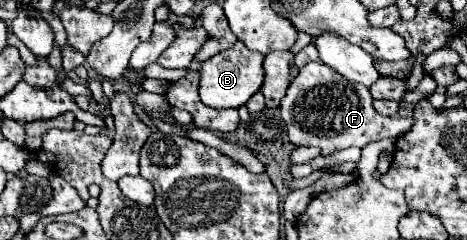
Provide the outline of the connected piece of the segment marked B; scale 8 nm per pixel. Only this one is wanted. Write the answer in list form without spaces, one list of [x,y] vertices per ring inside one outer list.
[[[236,43],[232,49],[226,49],[214,57],[210,57],[208,61],[204,61],[202,65],[202,77],[200,77],[200,99],[208,105],[208,107],[216,107],[216,109],[226,109],[226,107],[234,107],[238,109],[240,105],[244,105],[256,91],[260,91],[262,83],[264,83],[264,55],[260,55],[258,51],[250,51],[248,47],[244,47],[244,43]]]

